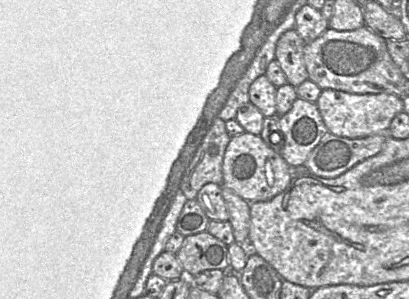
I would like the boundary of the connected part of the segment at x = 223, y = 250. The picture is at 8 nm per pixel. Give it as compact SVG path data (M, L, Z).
M208 231L185 236L176 256L191 276L212 269L230 271L228 245Z

